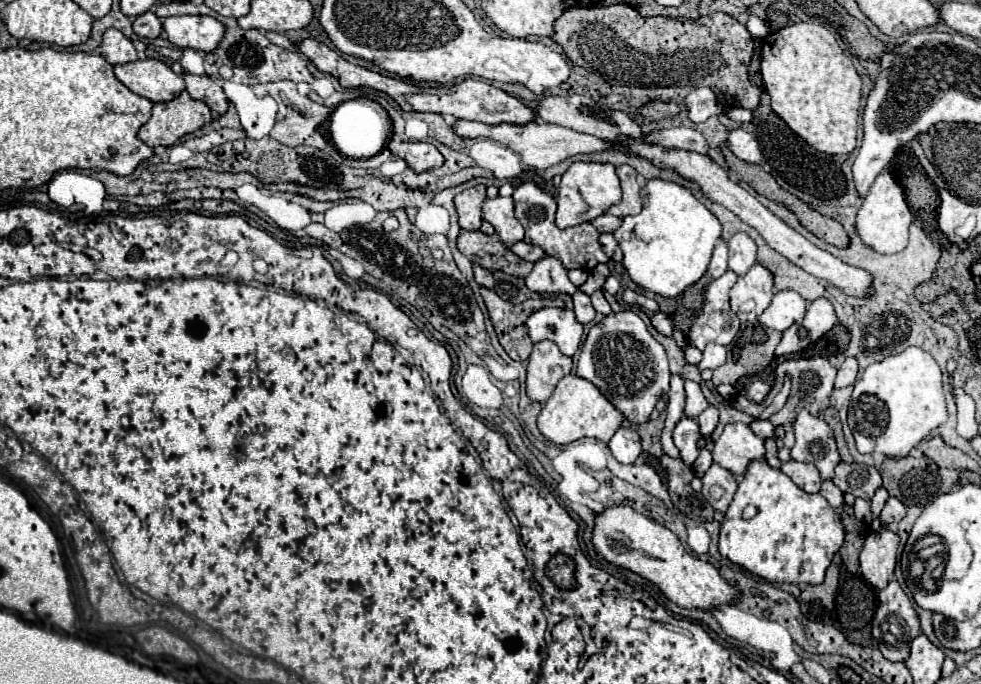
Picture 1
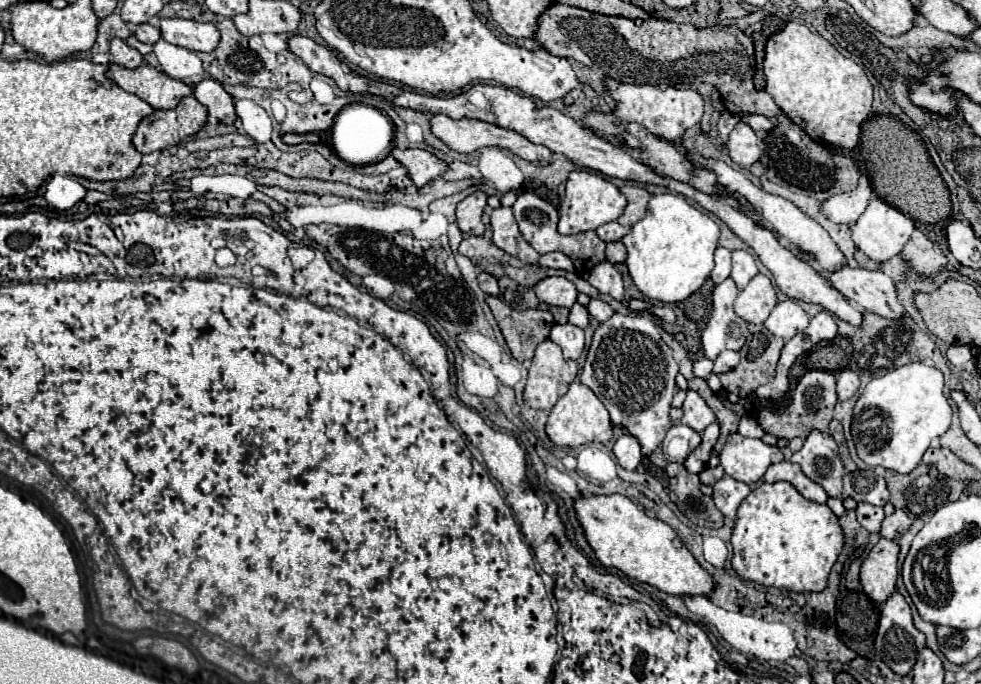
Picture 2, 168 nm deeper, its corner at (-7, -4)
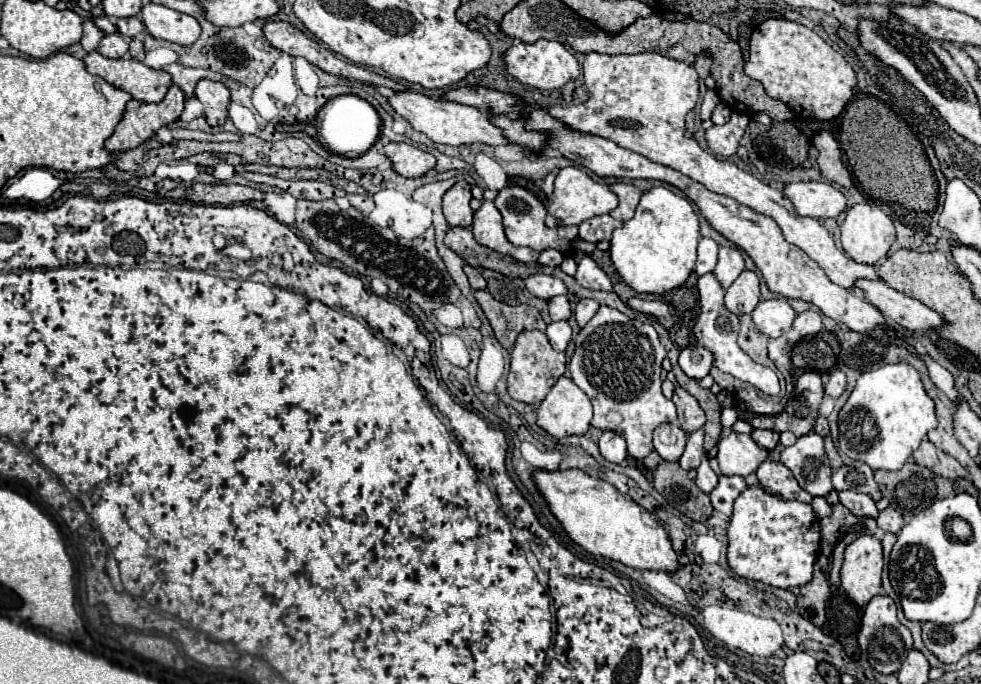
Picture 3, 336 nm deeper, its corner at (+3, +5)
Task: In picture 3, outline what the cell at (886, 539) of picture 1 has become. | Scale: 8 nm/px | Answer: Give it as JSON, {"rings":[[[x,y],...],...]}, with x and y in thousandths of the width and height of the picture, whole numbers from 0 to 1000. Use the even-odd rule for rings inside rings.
{"rings":[[[881,782],[862,800],[856,835],[858,861],[873,885],[879,887],[899,867],[899,829],[899,794],[893,785]]]}

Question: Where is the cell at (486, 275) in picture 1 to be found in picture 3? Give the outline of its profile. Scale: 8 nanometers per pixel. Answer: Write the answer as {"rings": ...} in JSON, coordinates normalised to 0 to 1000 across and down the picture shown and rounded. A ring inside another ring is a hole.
{"rings":[[[473,387],[473,399],[477,402],[479,408],[479,417],[481,423],[495,423],[495,411],[491,405],[491,399],[485,393],[485,390],[479,390],[479,387]]]}

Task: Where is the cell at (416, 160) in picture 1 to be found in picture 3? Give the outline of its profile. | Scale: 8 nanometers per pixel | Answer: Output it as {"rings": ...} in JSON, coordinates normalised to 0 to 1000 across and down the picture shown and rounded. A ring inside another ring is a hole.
{"rings":[[[393,209],[389,221],[410,259],[430,259],[444,241],[444,230],[416,209]]]}

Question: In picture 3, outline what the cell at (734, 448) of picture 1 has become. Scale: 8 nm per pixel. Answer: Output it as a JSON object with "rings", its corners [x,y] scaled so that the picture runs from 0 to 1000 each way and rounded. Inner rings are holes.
{"rings":[[[744,630],[732,648],[732,677],[736,694],[762,697],[783,668],[783,659],[775,654],[765,636]]]}

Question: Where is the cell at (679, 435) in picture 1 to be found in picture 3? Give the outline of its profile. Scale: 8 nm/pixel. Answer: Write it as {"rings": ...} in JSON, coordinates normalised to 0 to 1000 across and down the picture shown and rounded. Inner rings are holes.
{"rings":[[[677,618],[667,630],[667,656],[675,671],[691,674],[697,659],[699,639],[701,636],[689,618]]]}

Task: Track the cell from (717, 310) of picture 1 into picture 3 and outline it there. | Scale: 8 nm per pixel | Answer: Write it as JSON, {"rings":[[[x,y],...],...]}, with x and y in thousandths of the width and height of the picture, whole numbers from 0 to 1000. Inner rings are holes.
{"rings":[[[720,399],[712,408],[712,431],[714,431],[714,461],[709,466],[709,475],[705,478],[705,487],[712,499],[712,504],[716,504],[718,510],[722,510],[728,519],[728,534],[738,542],[744,545],[769,566],[773,566],[777,575],[781,577],[793,577],[795,575],[795,563],[793,563],[793,551],[787,539],[777,537],[773,531],[769,531],[750,501],[750,490],[752,490],[752,461],[748,461],[746,455],[742,455],[738,449],[738,423],[734,417],[734,411],[730,408],[728,399]]]}

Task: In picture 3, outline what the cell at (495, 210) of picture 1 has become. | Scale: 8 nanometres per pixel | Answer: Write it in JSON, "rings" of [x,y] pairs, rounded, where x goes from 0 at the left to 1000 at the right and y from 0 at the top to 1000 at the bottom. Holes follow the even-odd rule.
{"rings":[[[491,294],[491,303],[483,311],[481,338],[489,358],[495,358],[512,373],[520,373],[532,385],[542,385],[548,379],[548,367],[522,358],[516,349],[514,332],[512,332],[512,317],[510,317],[510,308],[506,306],[504,294]]]}

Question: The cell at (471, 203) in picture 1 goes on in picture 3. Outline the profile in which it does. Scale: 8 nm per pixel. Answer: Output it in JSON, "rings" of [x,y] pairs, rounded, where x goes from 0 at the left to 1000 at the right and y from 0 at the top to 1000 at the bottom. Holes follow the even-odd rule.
{"rings":[[[473,262],[455,279],[455,285],[453,285],[453,317],[461,332],[465,332],[465,329],[481,332],[483,311],[479,306],[479,291],[481,291],[479,270]]]}

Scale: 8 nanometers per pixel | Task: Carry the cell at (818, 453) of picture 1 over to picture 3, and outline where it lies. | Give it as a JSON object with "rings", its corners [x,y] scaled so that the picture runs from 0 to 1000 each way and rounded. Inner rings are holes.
{"rings":[[[834,633],[818,636],[809,651],[799,654],[795,674],[809,692],[815,712],[830,727],[842,727],[848,718],[846,677],[840,659],[840,642]]]}

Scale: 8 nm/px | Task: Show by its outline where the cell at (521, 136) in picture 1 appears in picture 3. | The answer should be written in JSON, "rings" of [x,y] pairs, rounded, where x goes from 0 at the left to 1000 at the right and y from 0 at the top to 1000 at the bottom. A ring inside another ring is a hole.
{"rings":[[[412,133],[412,136],[402,136],[398,145],[398,154],[406,168],[410,168],[418,183],[436,197],[442,209],[451,212],[479,212],[479,209],[495,209],[495,212],[520,212],[518,200],[512,194],[510,186],[502,183],[499,171],[477,154],[469,151],[459,151],[459,148],[449,148],[449,145],[438,145],[432,136],[426,133]]]}

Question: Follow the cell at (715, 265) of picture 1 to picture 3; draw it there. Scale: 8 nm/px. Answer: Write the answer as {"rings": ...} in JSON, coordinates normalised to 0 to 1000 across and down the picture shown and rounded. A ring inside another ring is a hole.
{"rings":[[[714,349],[712,382],[709,382],[707,396],[712,402],[724,399],[724,396],[728,396],[730,382],[732,382],[732,358],[730,358],[730,352],[726,352],[726,349]]]}

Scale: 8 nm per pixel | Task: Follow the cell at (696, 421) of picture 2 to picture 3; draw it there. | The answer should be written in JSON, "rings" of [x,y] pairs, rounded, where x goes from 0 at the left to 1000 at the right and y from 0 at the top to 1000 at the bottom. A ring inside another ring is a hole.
{"rings":[[[689,563],[687,569],[687,580],[685,580],[689,598],[691,598],[691,615],[693,615],[693,624],[699,630],[699,633],[705,633],[709,627],[714,627],[720,615],[720,607],[714,595],[714,589],[699,572],[695,569],[693,563]]]}

